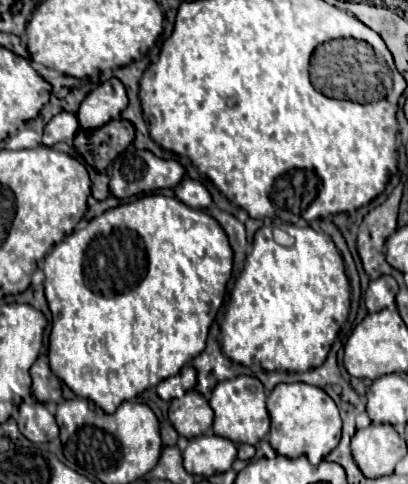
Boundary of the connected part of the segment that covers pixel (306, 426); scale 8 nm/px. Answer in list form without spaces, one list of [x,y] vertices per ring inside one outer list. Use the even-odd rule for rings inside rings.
[[[302,382],[278,384],[268,396],[268,414],[272,420],[268,442],[282,456],[306,456],[310,464],[320,464],[340,442],[342,420],[338,408],[334,400],[316,386]]]

